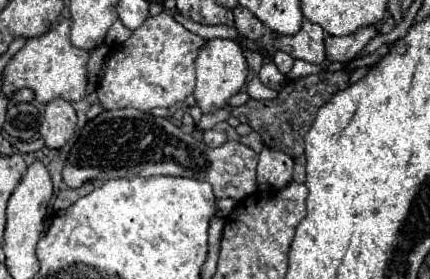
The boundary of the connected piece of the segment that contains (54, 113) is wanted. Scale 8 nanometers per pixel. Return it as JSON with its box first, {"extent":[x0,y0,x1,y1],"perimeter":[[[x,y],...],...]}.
{"extent":[39,98,77,148],"perimeter":[[[59,98],[47,104],[39,134],[45,140],[47,148],[63,148],[73,136],[75,126],[77,126],[75,108],[67,100]]]}

